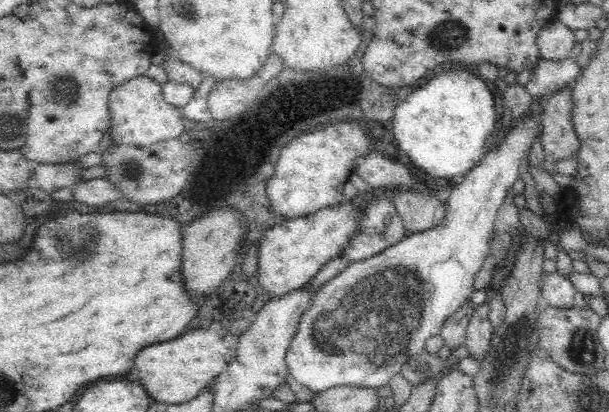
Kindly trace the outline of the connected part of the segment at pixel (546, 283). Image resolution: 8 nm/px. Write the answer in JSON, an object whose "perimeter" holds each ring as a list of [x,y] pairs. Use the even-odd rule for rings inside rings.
{"perimeter":[[[542,271],[541,300],[547,305],[559,308],[573,308],[576,289],[569,279],[555,272]]]}

